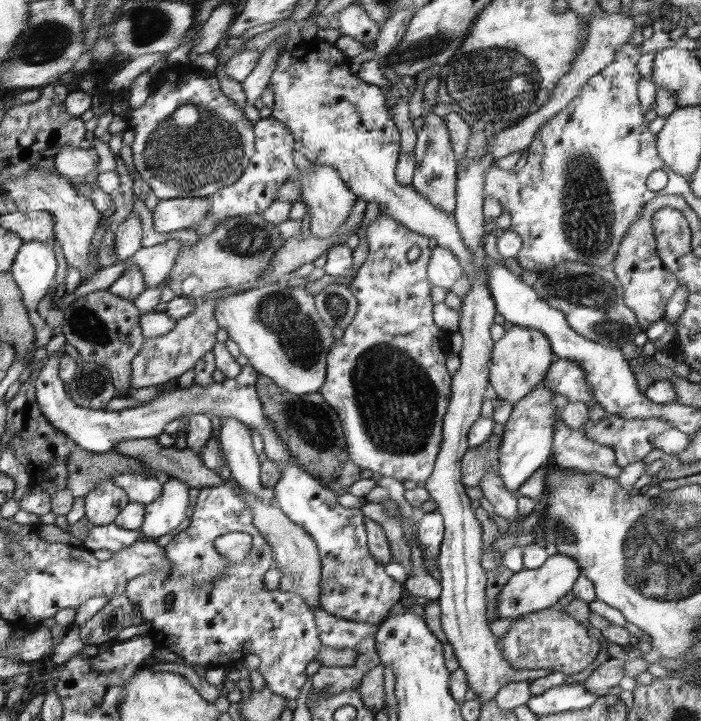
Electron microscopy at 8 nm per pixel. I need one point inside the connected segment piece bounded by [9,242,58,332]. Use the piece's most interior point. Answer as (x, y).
(34, 269)

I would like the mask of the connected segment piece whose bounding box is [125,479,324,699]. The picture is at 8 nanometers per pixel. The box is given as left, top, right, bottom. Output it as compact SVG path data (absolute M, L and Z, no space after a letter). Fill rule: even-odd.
M228 479L222 486L200 489L190 522L163 547L170 569L156 569L130 580L125 593L130 601L138 604L142 619L150 625L149 637L156 647L175 652L194 670L195 665L206 669L234 668L248 654L256 654L261 660L259 672L264 677L265 686L274 694L296 699L309 677L306 666L317 658L324 643L316 625L316 615L305 599L296 593L270 591L264 587L264 574L274 564L275 555L269 540L257 530L253 513L250 506L236 494L233 479ZM228 533L246 533L253 538L252 549L238 567L227 568L225 558L214 547L217 539ZM204 572L208 572L208 576L202 580L200 576Z

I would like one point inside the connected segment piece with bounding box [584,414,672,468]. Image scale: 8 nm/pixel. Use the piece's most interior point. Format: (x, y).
(632, 440)

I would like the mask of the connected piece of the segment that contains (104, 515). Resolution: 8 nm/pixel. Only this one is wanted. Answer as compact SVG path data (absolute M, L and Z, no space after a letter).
M112 478L94 485L86 495L85 517L94 526L108 526L116 522L122 509L129 504L129 496Z

